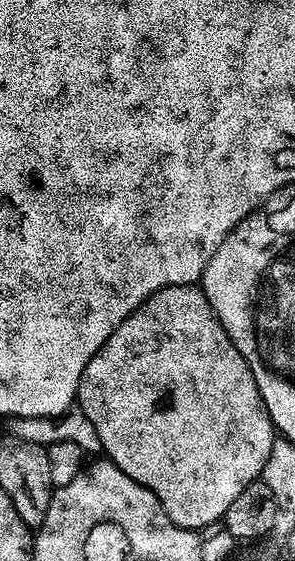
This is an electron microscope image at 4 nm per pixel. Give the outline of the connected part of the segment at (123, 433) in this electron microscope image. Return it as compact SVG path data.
M186 284L163 288L155 293L122 324L118 331L107 340L105 346L85 366L83 377L79 383L79 395L77 397L77 408L93 422L93 430L97 430L97 438L101 438L101 446L106 459L117 465L133 482L145 486L161 502L165 514L177 526L192 530L204 530L210 524L218 525L223 515L233 506L233 502L240 496L241 490L249 486L263 475L263 467L269 458L269 450L277 439L274 424L272 424L265 402L257 390L257 382L253 378L253 370L249 370L249 362L233 346L229 334L221 326L221 322L213 314L209 302L205 298L202 287Z

